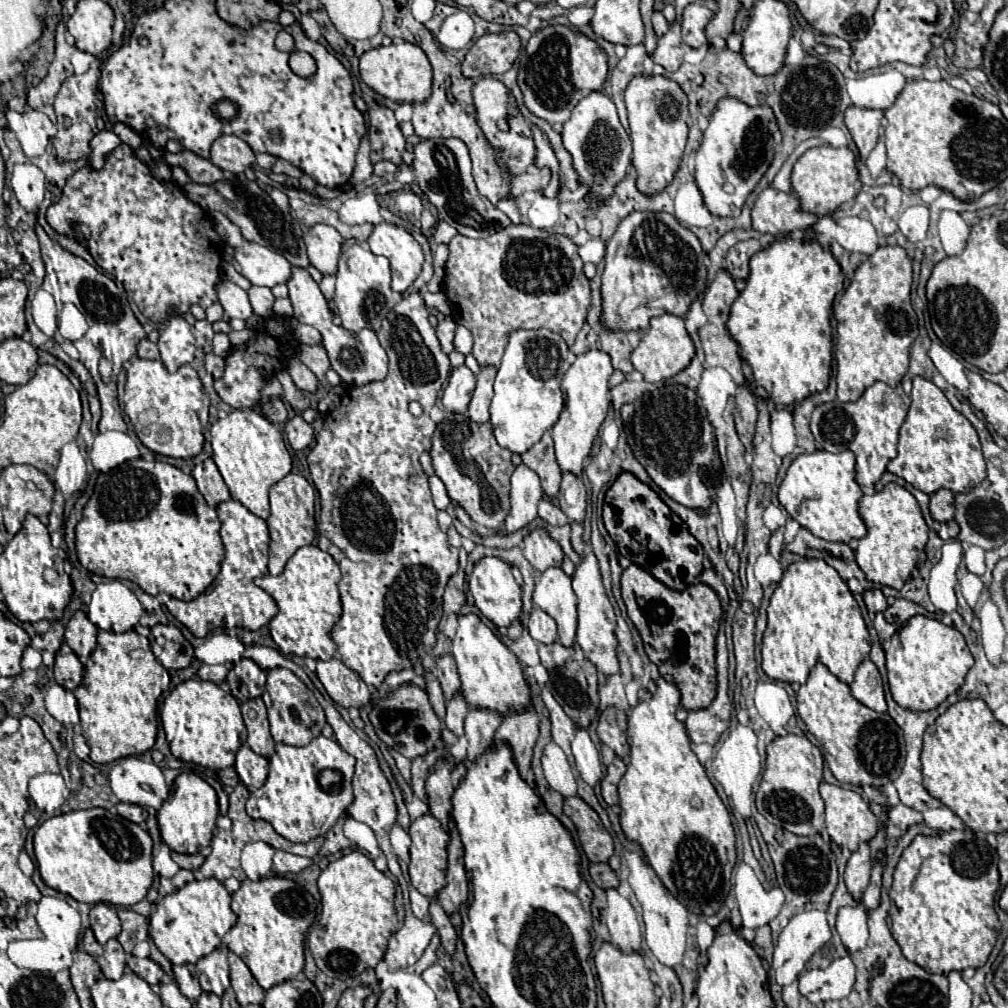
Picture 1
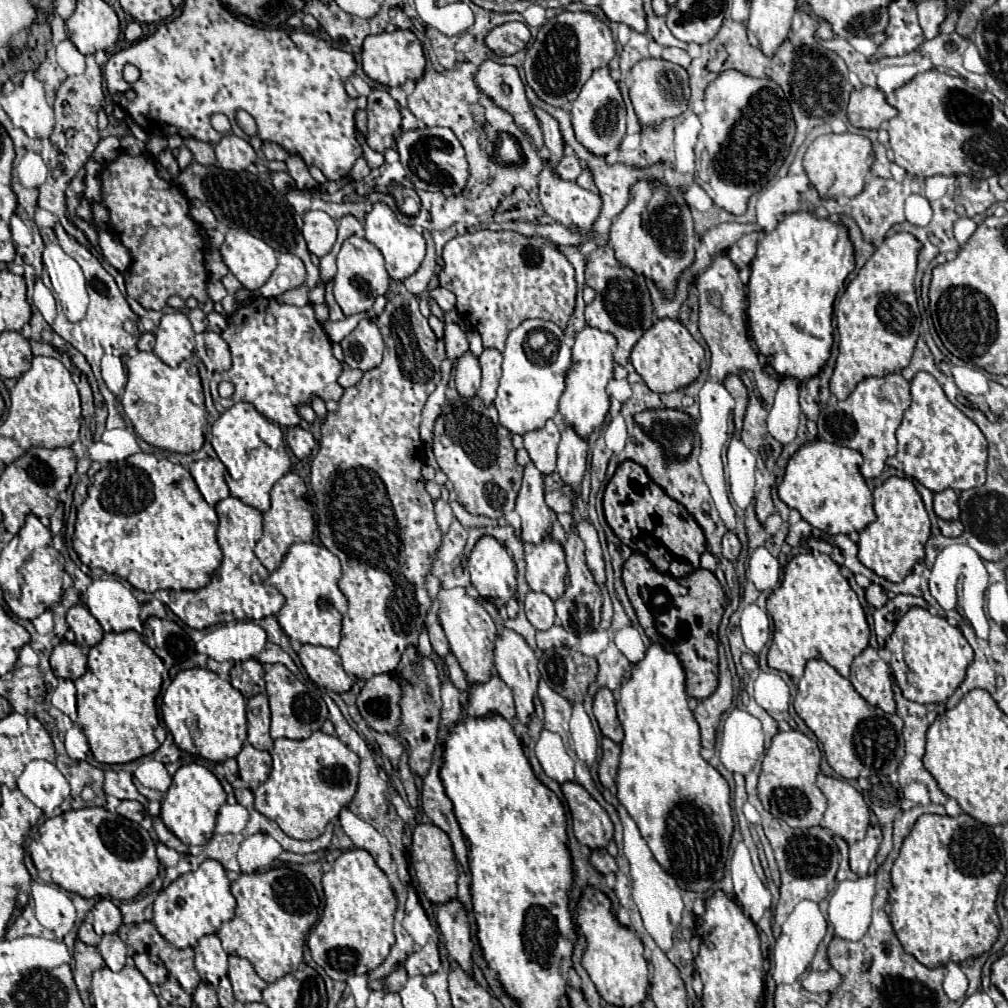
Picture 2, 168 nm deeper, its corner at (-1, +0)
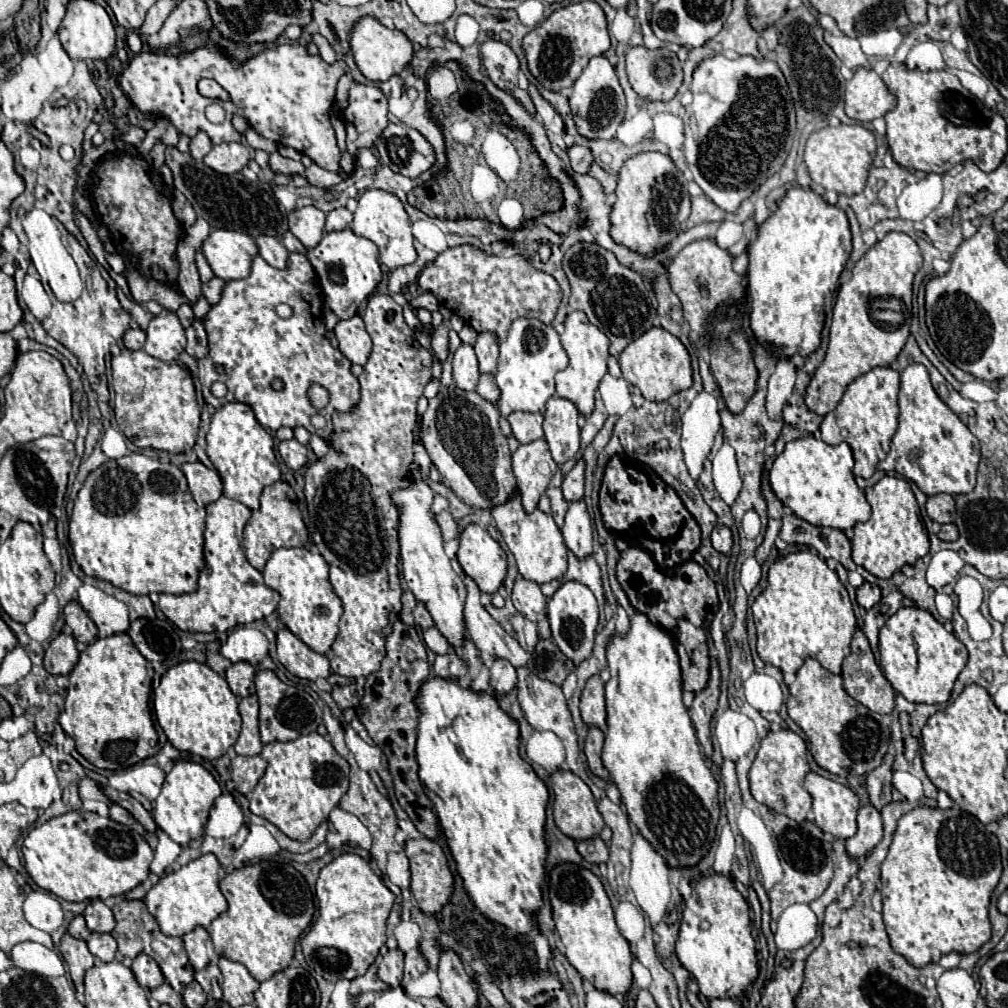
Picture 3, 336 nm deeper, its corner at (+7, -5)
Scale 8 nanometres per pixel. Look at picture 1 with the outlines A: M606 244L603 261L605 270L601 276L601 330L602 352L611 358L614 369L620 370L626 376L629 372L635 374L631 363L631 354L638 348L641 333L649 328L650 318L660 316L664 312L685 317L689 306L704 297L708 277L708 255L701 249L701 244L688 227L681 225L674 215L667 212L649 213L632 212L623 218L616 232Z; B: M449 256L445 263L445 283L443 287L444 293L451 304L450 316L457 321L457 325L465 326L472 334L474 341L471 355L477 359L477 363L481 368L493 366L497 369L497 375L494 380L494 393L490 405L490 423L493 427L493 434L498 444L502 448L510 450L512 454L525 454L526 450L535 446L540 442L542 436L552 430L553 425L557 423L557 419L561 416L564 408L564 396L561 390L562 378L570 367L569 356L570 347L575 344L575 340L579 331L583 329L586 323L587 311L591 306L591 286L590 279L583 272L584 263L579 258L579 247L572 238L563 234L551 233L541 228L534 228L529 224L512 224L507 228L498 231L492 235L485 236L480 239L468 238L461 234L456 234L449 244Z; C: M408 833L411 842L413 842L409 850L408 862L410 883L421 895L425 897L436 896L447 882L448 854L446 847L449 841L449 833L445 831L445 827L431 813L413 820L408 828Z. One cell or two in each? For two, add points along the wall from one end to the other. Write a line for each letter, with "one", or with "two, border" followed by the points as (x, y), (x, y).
A: two, border (601, 328), (637, 330), (640, 333)
B: two, border (569, 347), (551, 329), (545, 327), (515, 329), (508, 336), (497, 369)
C: one

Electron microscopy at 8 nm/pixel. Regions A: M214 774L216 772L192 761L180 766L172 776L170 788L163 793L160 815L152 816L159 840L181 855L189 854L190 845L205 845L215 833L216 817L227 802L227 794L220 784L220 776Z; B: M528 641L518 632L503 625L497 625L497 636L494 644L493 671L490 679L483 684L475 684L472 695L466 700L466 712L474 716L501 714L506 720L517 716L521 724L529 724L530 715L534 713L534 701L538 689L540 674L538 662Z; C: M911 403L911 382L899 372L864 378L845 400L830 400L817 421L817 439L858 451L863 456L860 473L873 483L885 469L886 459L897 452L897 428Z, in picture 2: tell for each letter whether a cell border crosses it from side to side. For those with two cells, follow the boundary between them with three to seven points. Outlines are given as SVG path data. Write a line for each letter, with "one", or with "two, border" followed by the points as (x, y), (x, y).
A: two, border (159, 816), (161, 821), (187, 847)
B: two, border (493, 670), (511, 689), (516, 715)
C: one

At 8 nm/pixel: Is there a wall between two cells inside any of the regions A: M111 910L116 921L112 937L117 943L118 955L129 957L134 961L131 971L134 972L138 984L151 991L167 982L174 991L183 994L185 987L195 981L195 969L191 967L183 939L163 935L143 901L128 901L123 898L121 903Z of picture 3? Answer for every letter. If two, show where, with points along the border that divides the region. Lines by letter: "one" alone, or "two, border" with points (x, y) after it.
A: two, border (132, 959), (141, 952), (148, 954), (161, 970), (165, 981)

